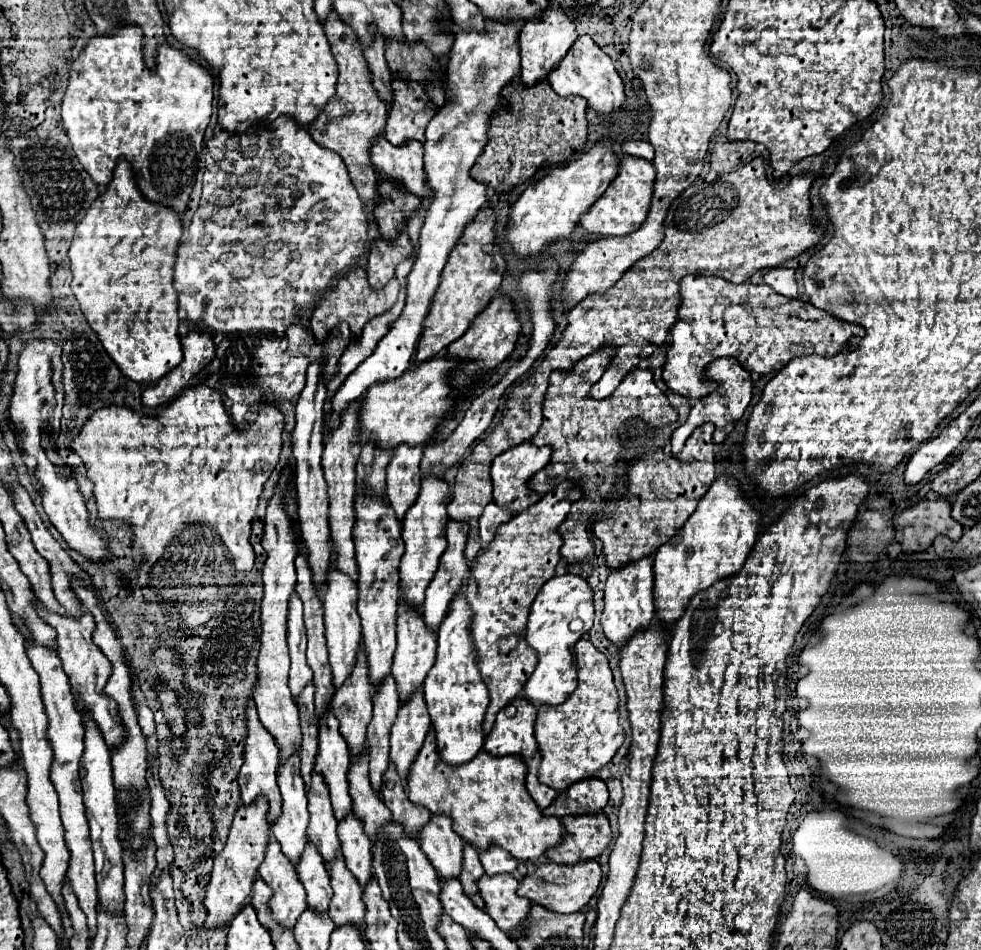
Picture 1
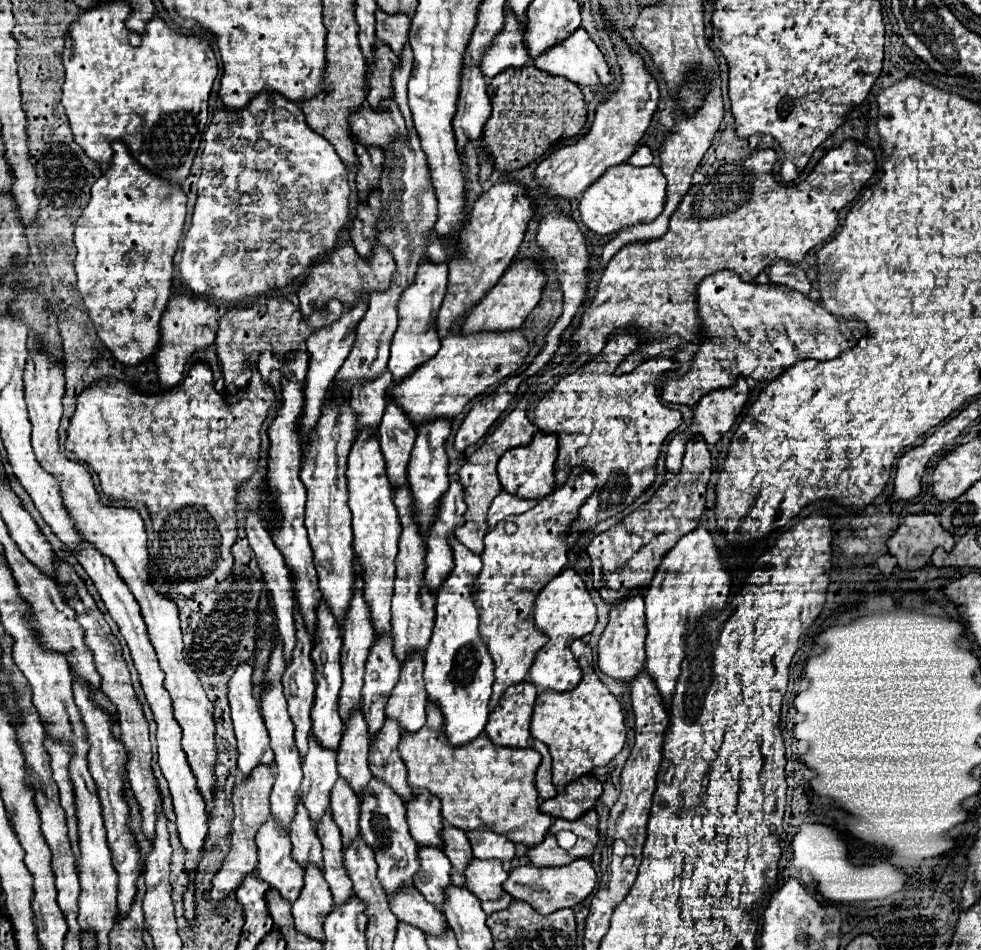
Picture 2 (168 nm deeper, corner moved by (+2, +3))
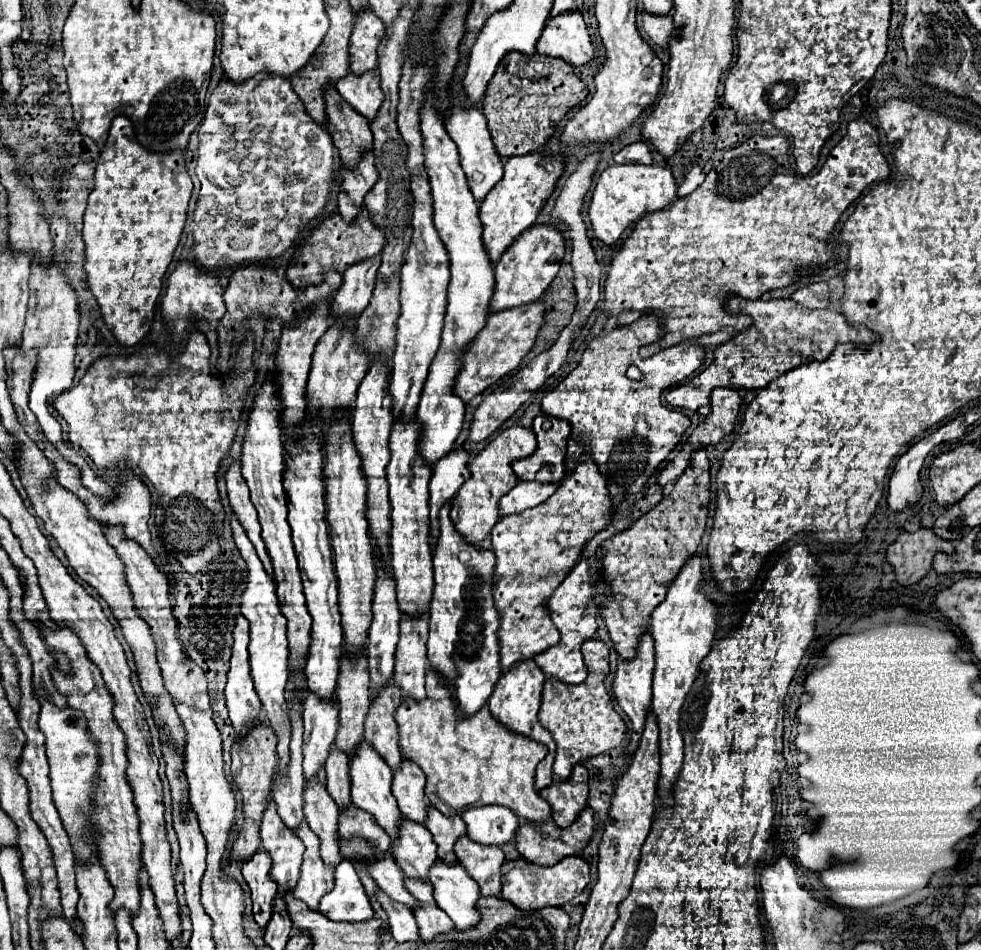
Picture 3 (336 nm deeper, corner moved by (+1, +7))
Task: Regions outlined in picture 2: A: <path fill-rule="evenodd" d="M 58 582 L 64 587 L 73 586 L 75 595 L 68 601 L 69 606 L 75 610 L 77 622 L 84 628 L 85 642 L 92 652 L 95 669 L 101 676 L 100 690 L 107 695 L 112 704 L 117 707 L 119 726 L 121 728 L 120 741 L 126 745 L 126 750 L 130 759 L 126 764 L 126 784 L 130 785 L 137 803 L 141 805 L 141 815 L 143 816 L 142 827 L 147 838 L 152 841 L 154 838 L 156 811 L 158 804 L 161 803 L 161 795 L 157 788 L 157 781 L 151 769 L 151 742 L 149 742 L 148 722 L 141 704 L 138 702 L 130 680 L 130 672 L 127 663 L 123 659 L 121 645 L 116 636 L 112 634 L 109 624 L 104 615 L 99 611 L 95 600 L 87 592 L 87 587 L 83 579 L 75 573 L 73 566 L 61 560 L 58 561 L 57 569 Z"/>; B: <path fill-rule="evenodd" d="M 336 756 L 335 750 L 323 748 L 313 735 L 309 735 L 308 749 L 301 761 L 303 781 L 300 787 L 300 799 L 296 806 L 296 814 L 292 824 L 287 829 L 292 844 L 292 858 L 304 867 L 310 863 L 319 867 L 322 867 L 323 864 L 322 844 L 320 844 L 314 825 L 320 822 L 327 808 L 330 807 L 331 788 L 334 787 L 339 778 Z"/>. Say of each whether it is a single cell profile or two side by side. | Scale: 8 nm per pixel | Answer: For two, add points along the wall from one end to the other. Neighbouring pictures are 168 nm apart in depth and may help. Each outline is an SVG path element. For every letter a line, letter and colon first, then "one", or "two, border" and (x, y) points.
A: one
B: two, border (300, 798), (307, 810), (309, 819), (314, 824)

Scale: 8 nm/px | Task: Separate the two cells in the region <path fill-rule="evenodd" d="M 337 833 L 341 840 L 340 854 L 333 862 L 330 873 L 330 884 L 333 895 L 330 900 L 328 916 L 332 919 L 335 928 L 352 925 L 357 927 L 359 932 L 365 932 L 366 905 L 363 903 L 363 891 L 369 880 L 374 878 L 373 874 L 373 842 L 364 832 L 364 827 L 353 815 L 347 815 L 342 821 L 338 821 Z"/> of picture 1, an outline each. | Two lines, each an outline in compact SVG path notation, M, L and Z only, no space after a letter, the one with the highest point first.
M347 815L338 821L337 833L341 840L340 854L346 863L347 869L356 877L361 888L374 878L373 874L373 842L364 832L364 827L353 815Z
M338 854L328 873L333 889L328 916L335 928L352 925L359 932L365 932L366 905L362 899L364 888L361 888L356 877L347 869L342 854Z

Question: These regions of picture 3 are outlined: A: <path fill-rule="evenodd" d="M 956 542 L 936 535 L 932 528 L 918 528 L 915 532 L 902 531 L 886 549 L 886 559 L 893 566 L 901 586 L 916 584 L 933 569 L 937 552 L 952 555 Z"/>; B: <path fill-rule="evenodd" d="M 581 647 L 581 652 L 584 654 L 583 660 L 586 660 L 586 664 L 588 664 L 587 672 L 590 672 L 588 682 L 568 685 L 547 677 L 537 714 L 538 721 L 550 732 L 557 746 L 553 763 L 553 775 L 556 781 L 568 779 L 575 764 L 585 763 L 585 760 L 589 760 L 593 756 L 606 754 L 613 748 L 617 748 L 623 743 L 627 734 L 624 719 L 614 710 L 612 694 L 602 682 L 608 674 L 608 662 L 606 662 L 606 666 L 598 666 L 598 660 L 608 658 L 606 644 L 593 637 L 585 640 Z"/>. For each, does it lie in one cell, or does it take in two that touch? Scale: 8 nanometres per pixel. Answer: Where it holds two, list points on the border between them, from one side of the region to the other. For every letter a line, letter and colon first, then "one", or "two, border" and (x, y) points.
A: one
B: one

